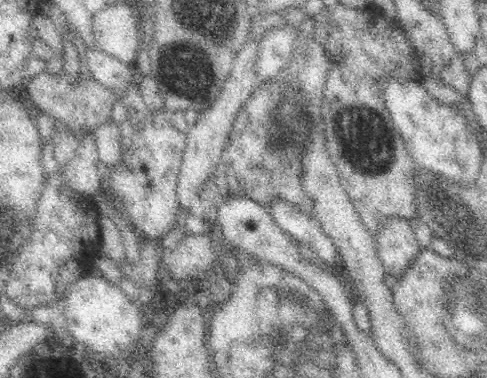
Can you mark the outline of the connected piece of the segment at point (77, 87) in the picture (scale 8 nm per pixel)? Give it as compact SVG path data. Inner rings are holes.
M40 72L30 78L19 88L21 94L28 96L28 104L35 112L47 112L55 122L70 125L76 130L84 127L94 128L111 119L111 110L114 104L110 90L98 83L94 78L80 80L78 84L71 84L66 73L60 76L50 76L48 72Z

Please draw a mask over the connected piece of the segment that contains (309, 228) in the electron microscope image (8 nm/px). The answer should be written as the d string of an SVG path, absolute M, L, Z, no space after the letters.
M275 198L267 206L274 225L278 226L297 243L305 243L316 249L318 261L328 268L334 266L337 253L332 239L324 232L317 218L304 212L286 199Z

